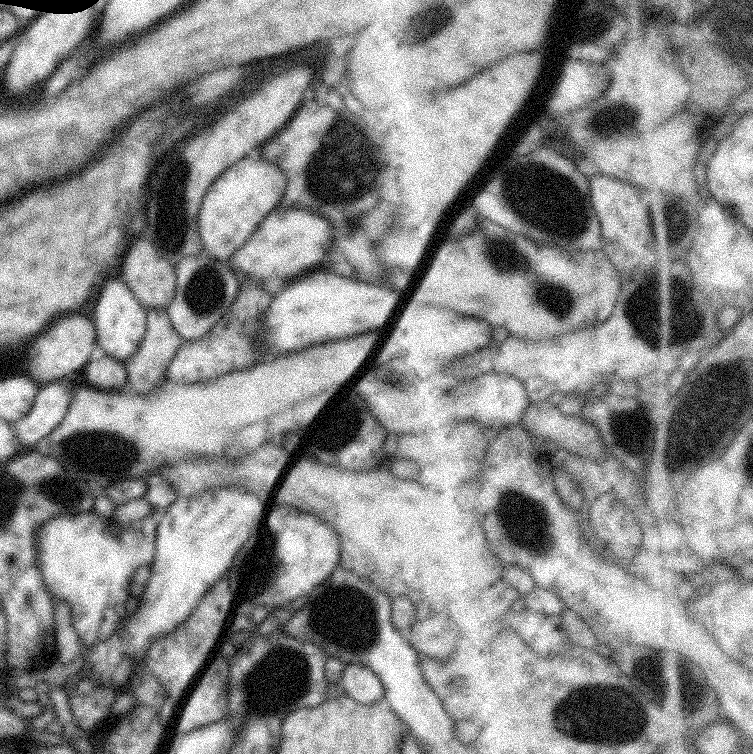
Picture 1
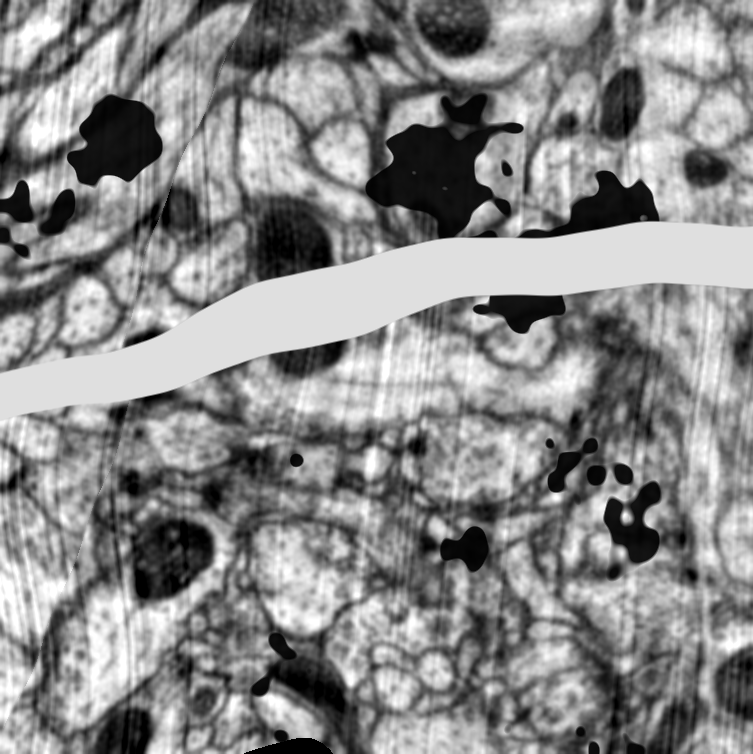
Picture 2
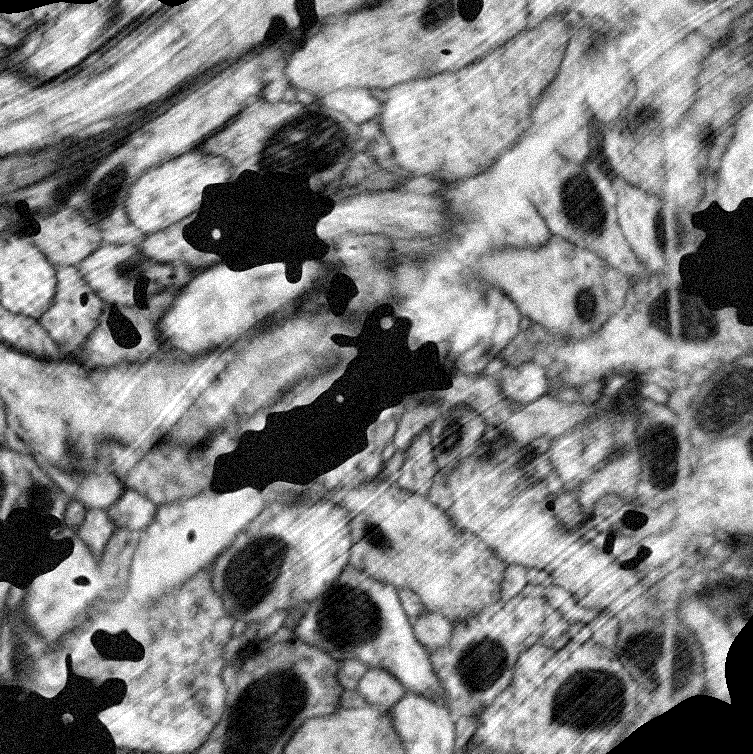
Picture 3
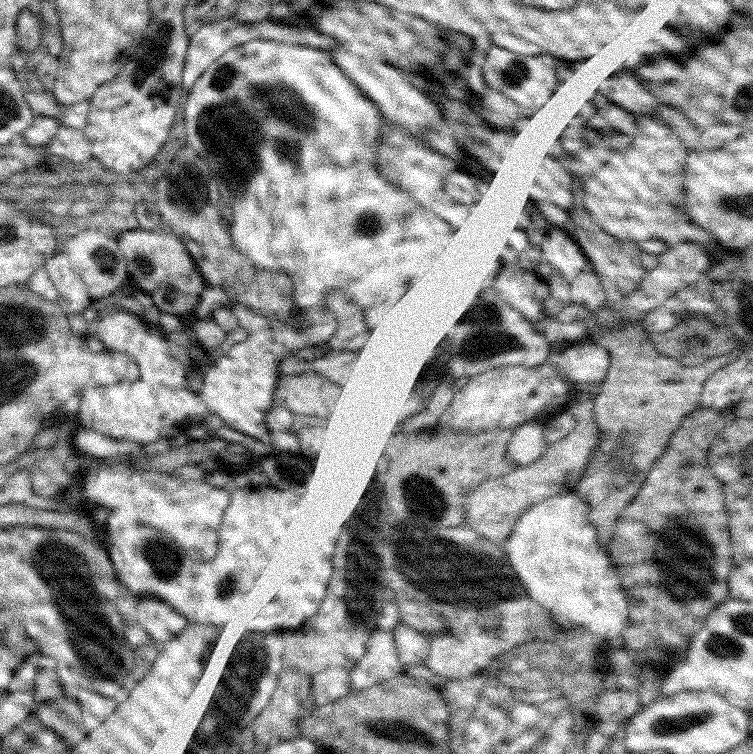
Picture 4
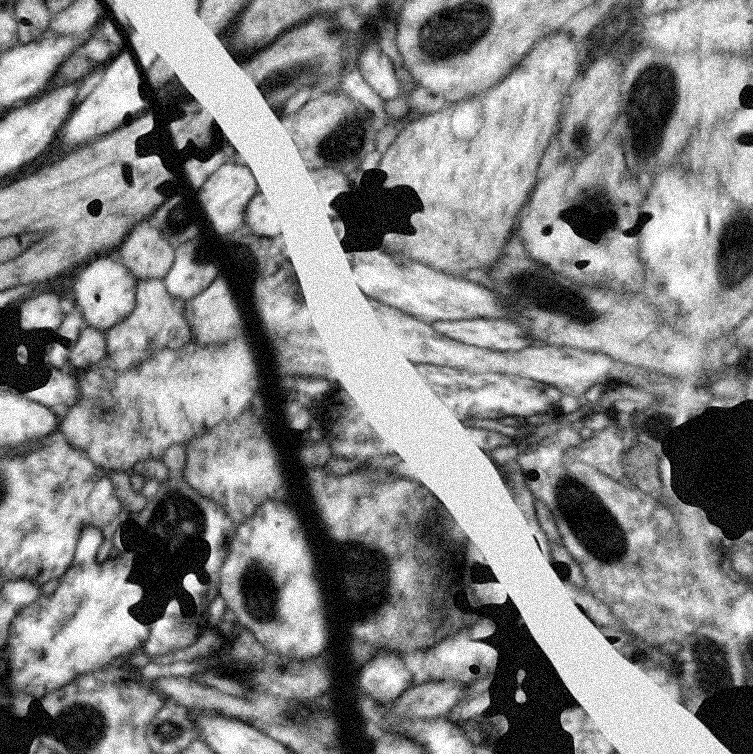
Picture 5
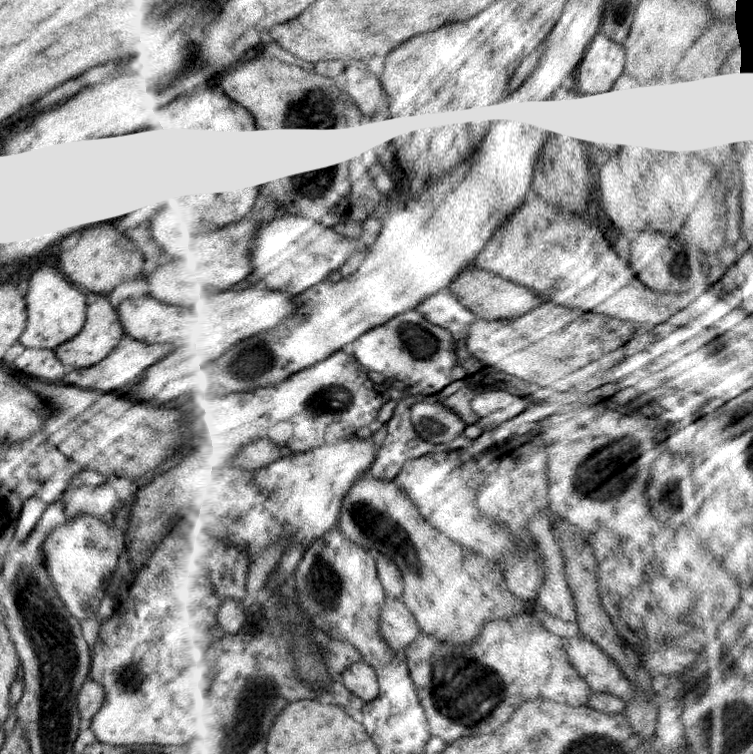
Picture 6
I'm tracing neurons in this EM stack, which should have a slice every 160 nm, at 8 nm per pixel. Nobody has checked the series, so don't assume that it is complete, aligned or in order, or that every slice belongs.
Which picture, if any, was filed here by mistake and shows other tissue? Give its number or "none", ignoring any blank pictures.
4

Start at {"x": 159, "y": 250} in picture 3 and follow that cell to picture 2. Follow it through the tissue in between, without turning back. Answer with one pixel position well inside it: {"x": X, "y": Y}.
{"x": 346, "y": 157}

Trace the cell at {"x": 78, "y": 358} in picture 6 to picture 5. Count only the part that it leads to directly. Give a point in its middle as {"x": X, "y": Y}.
{"x": 156, "y": 321}

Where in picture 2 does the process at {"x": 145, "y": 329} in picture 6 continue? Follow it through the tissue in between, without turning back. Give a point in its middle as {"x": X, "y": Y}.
{"x": 207, "y": 272}

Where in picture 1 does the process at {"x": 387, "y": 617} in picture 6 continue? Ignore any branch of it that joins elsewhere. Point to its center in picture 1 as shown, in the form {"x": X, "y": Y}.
{"x": 433, "y": 638}

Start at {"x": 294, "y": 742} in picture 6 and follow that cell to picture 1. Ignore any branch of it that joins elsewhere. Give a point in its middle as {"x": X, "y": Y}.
{"x": 338, "y": 751}

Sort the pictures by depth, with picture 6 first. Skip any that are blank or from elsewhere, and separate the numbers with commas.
6, 3, 1, 5, 2

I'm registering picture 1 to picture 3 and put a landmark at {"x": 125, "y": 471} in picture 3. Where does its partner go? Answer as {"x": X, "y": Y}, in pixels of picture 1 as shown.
{"x": 141, "y": 467}

